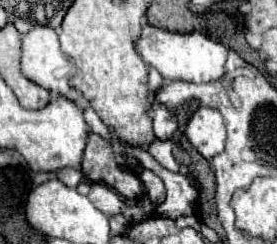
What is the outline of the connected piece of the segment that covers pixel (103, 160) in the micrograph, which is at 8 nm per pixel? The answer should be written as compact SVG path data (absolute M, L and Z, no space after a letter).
M88 132L88 144L82 156L82 174L90 182L102 182L106 186L110 186L112 182L112 188L118 194L122 194L122 180L138 180L138 178L130 172L118 172L118 170L114 170L116 174L110 174L110 164L116 164L110 144L102 140L102 136Z

